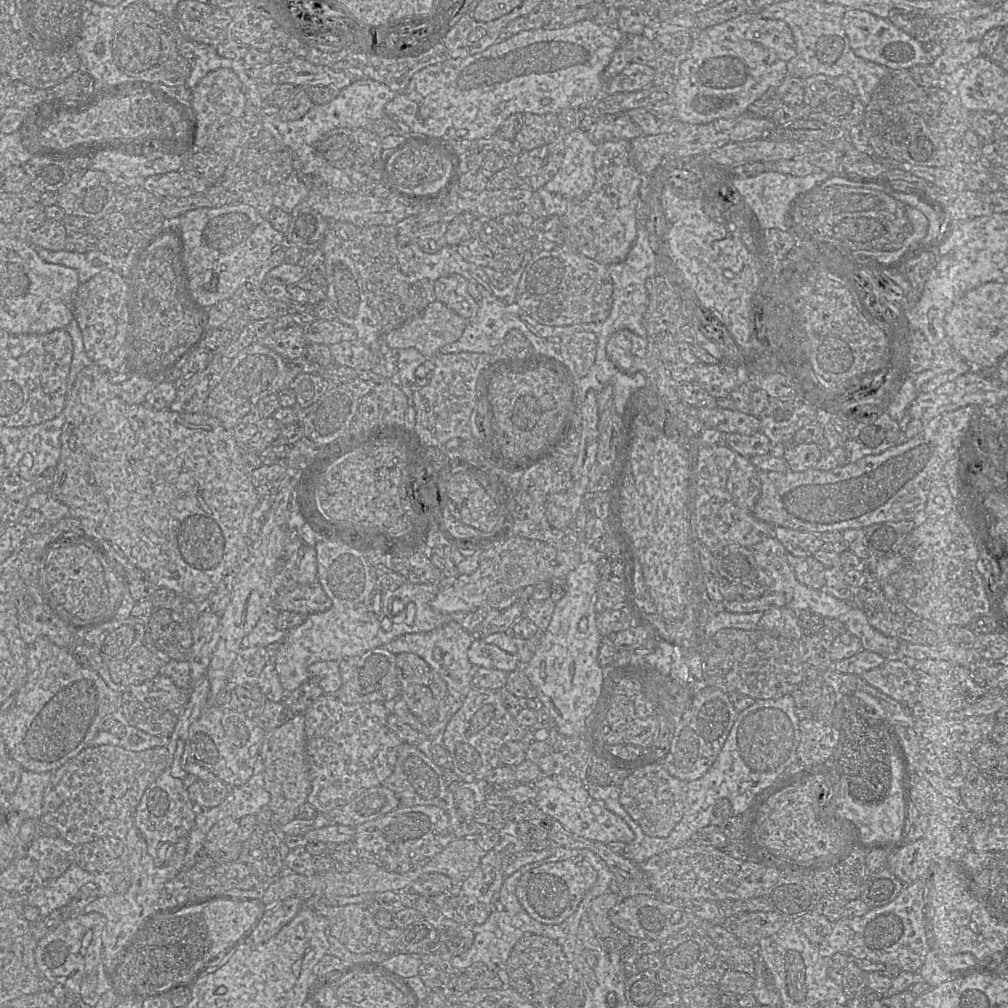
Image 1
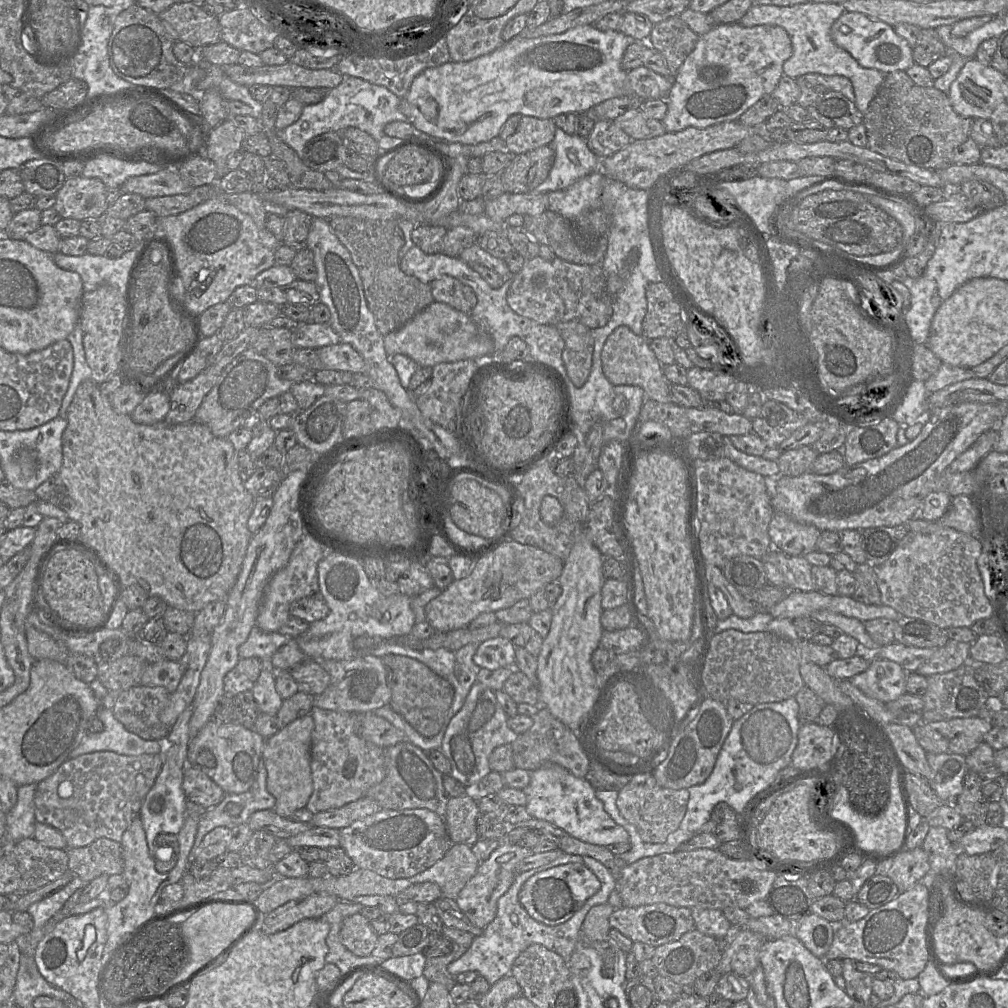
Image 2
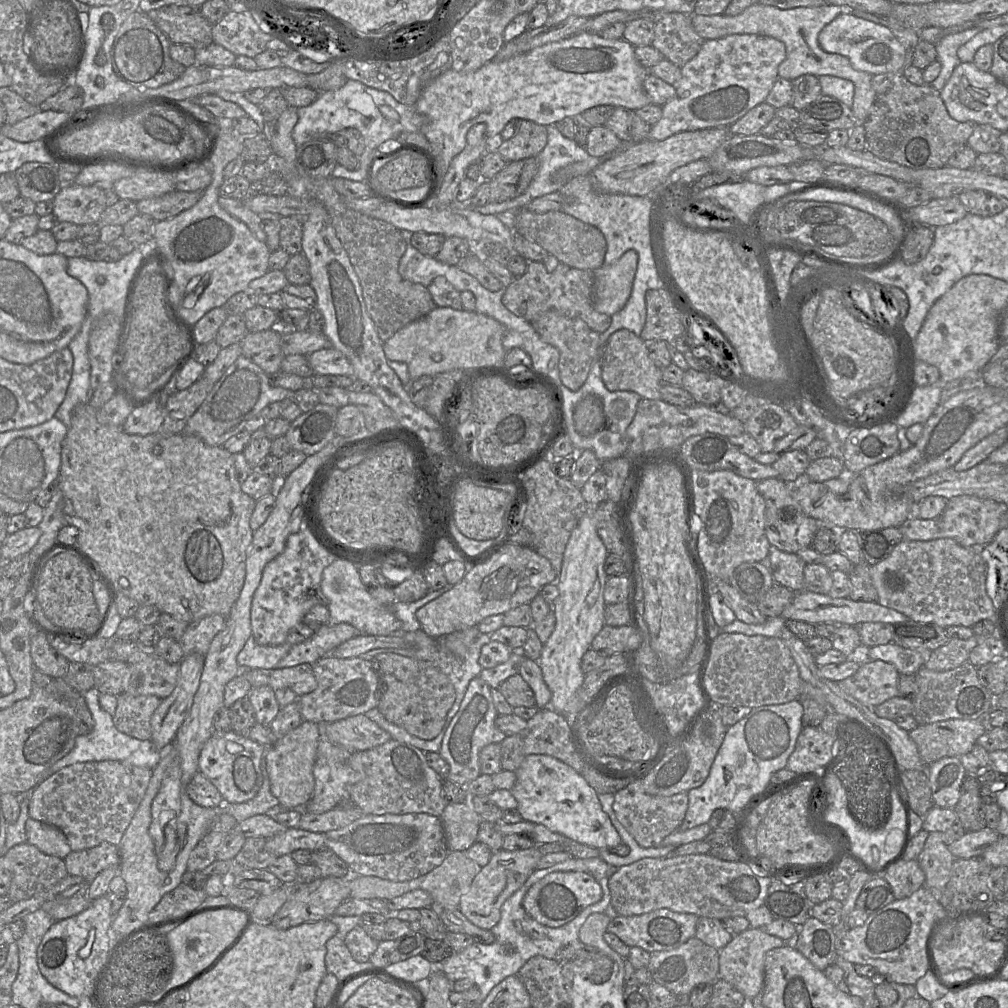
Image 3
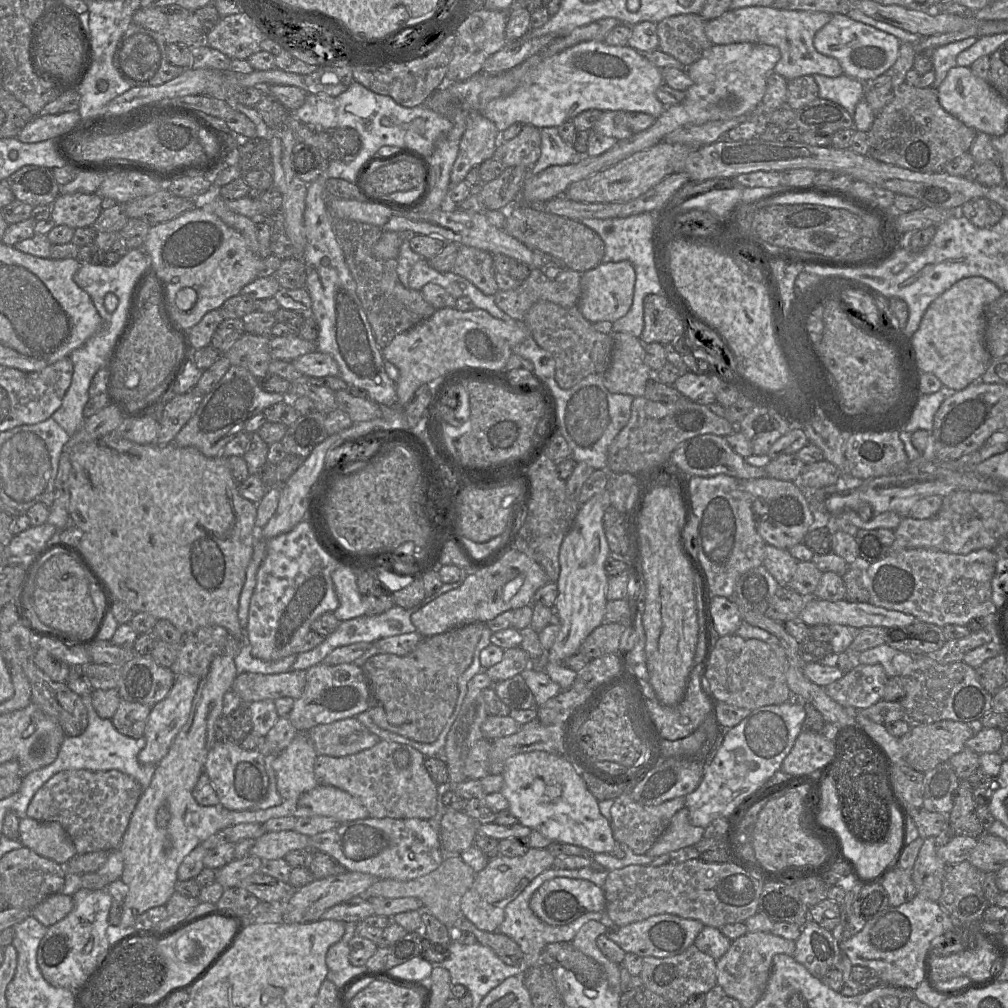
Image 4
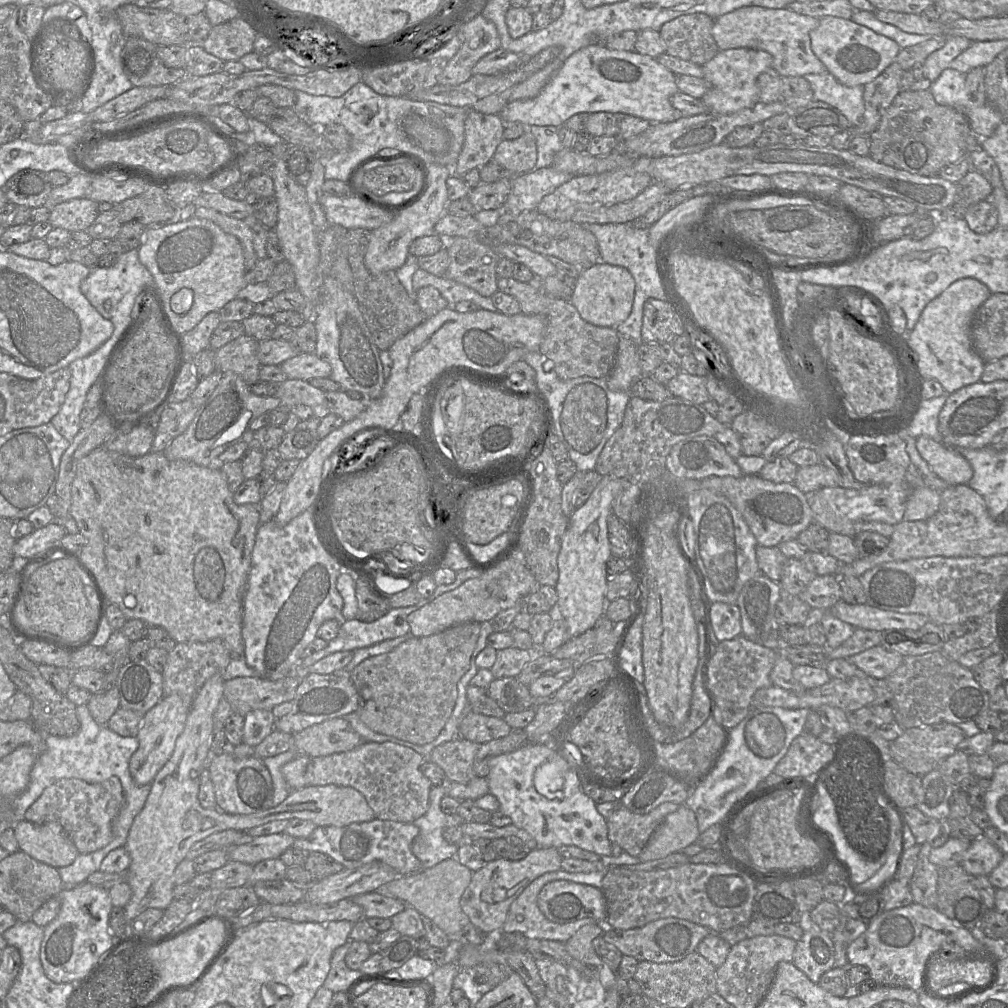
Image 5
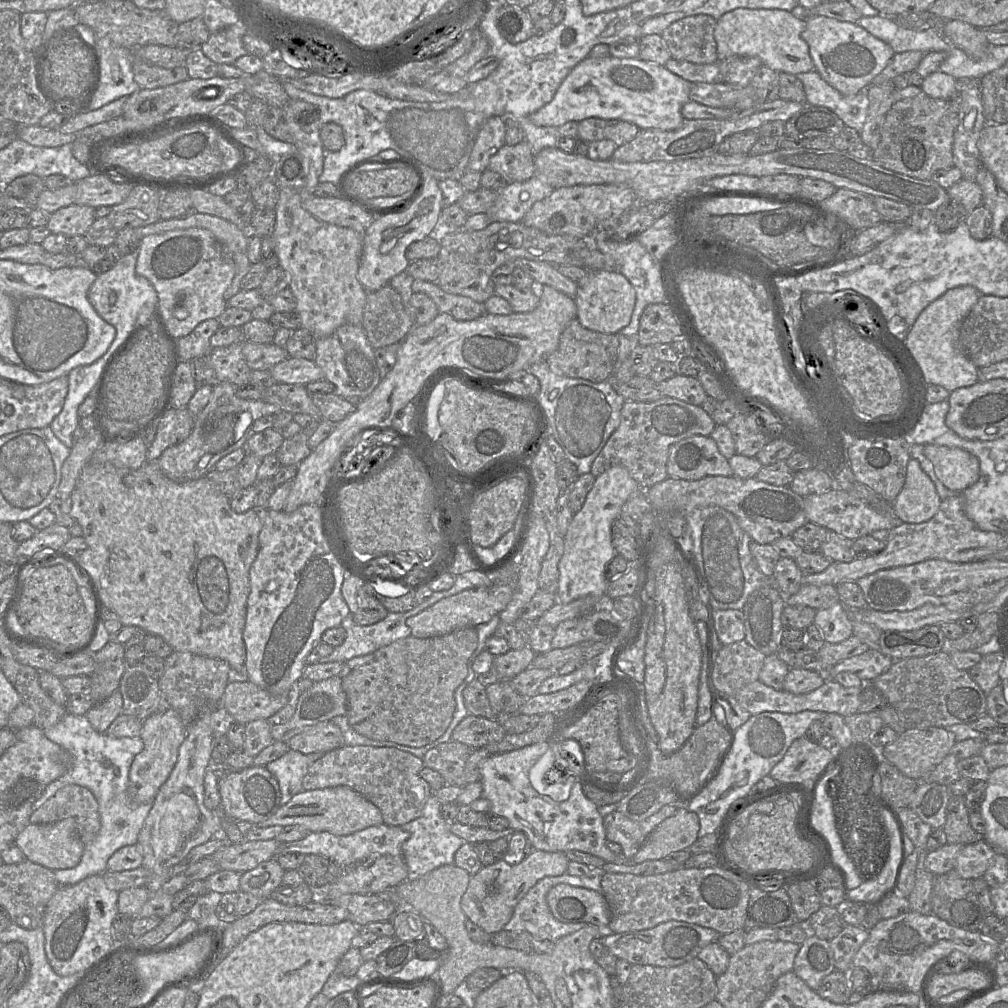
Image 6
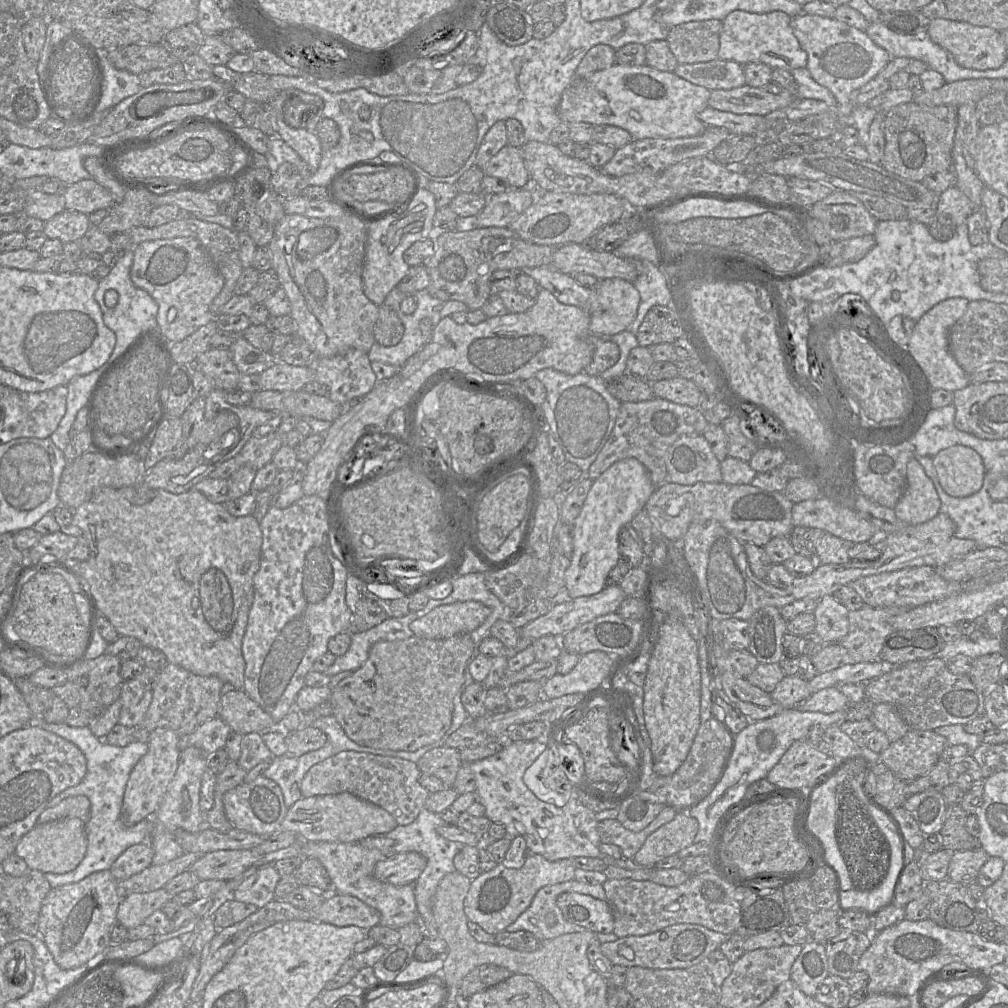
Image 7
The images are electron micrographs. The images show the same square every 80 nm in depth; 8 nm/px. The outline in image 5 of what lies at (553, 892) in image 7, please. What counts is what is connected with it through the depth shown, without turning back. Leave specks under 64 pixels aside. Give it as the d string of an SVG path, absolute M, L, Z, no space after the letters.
M562 869L541 875L540 877L532 881L522 891L522 893L512 902L509 908L507 920L502 927L502 931L508 933L520 932L530 939L546 939L566 943L581 927L588 924L602 924L598 923L598 921L594 918L582 918L570 923L553 922L549 920L539 909L537 899L542 888L552 881L567 880L575 883L587 884L590 886L600 888L602 886L604 876L605 871L589 873L570 873Z

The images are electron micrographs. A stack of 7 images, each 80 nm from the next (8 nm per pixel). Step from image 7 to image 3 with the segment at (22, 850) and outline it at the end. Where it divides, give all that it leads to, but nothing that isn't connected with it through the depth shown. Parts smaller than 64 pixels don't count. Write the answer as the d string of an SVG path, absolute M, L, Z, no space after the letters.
M28 818L25 824L27 843L41 852L64 858L72 851L65 834L56 826Z

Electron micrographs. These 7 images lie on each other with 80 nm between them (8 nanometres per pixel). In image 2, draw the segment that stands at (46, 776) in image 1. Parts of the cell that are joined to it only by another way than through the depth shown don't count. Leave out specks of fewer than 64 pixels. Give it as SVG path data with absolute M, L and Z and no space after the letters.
M37 784L19 786L17 802L6 813L6 833L11 843L31 838L36 824L34 796Z

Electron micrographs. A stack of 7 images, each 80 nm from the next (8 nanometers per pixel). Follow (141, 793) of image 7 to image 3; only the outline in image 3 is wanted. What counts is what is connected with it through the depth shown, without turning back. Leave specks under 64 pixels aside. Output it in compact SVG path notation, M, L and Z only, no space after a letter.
M193 653L179 663L177 685L172 694L163 699L151 717L151 742L161 751L172 743L178 729L190 713L199 688L205 656Z

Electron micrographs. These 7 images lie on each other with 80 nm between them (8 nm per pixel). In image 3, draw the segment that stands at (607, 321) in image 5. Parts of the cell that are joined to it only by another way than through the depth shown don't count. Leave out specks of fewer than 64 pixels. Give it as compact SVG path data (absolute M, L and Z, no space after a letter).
M628 250L616 262L594 271L594 308L614 315L624 308L631 292L637 269L638 255Z

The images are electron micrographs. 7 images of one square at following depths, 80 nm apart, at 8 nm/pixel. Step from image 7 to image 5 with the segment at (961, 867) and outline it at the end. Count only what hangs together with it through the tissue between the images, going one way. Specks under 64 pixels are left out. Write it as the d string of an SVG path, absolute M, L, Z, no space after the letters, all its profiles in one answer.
M986 836L971 842L961 862L963 869L973 876L988 876L1001 862L1004 853Z

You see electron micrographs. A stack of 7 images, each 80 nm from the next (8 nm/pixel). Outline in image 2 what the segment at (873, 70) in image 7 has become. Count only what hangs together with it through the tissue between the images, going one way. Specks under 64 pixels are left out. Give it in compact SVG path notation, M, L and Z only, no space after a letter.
M844 11L831 27L831 37L836 45L849 52L865 68L875 68L885 75L896 70L906 71L912 64L913 47L900 37L893 26L865 14Z

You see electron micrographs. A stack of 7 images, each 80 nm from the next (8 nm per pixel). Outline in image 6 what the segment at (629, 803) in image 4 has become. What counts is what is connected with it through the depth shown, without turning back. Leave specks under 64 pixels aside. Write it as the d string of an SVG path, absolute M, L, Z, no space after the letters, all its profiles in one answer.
M668 804L641 821L631 820L616 809L603 818L607 841L619 844L623 855L633 858L652 831L677 809L677 804Z

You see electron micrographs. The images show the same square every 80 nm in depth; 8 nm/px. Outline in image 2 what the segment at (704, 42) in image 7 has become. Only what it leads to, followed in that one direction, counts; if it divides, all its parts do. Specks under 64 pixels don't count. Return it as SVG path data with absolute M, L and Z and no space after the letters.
M675 15L654 24L647 41L650 47L654 47L664 56L673 79L695 48L699 37L679 15Z

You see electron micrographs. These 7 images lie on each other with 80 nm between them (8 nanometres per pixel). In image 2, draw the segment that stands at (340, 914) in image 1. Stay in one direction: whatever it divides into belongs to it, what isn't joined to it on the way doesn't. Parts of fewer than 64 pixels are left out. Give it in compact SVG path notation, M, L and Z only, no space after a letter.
M360 913L346 917L340 930L340 942L354 955L366 957L371 955L379 935L371 926L371 921Z

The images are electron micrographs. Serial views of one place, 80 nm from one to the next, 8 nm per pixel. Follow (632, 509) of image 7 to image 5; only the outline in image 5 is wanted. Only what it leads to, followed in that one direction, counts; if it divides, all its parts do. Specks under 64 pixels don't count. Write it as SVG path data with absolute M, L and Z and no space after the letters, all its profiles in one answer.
M603 476L586 502L575 508L569 517L557 558L558 581L555 589L558 600L554 611L556 616L566 621L569 639L592 629L604 615L609 580L606 564L612 556L607 519L612 513L613 500L622 490L623 482L620 479Z

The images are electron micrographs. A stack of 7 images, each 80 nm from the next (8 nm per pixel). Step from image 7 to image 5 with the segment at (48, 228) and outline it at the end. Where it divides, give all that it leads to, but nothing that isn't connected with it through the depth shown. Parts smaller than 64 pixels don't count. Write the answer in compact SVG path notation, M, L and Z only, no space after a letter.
M88 197L68 200L51 209L48 222L53 228L69 232L86 231L99 215L98 206L98 202Z

